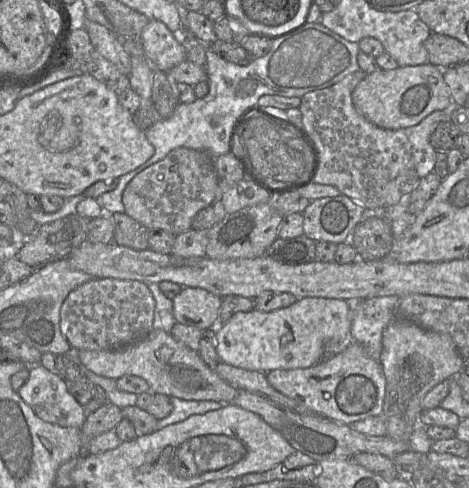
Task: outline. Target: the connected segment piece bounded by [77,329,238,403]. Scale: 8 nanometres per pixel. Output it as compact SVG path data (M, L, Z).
M153 329L145 338L112 350L79 350L80 363L89 371L117 380L134 375L146 380L152 393L184 400L214 400L232 402L238 389L221 378L207 365L199 353L177 341L170 333Z

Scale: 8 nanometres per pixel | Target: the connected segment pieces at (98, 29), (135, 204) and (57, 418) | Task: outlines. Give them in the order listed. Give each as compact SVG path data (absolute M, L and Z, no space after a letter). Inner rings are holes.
M86 14L83 29L88 33L94 50L113 63L122 74L129 76L131 58L117 36L106 27L87 19Z
M180 147L139 172L122 194L124 213L147 229L161 229L177 236L191 229L196 214L220 200L214 156L206 151Z
M37 364L29 366L29 378L17 391L41 420L61 427L81 429L87 413L58 374Z

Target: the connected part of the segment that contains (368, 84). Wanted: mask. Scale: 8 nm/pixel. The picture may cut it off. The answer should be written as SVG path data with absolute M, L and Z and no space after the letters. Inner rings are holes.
M433 64L399 66L393 70L377 69L366 74L352 93L356 110L374 125L390 130L408 128L420 123L434 111L449 110L453 100L443 70Z

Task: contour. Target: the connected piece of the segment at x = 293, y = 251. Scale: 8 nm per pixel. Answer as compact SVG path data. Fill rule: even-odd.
M305 235L293 239L276 239L265 255L286 265L302 265L315 261L317 242Z

